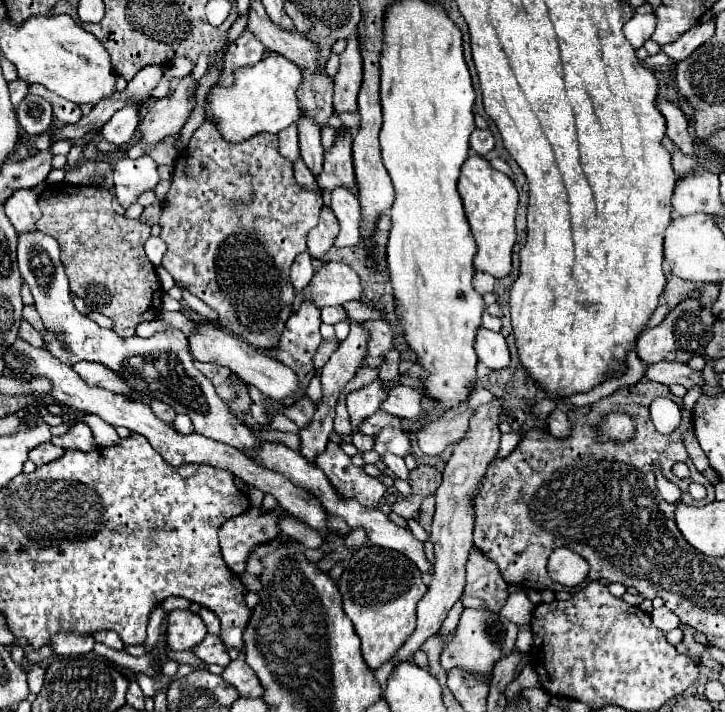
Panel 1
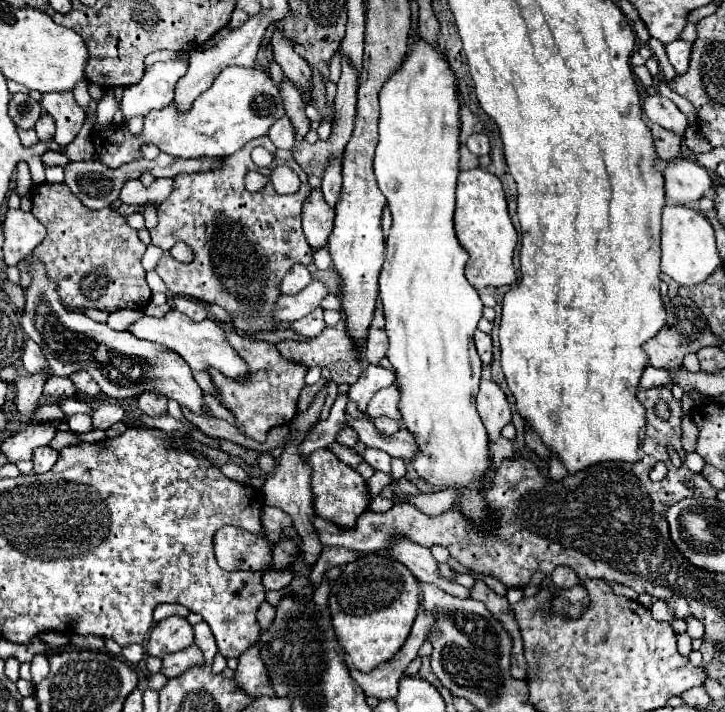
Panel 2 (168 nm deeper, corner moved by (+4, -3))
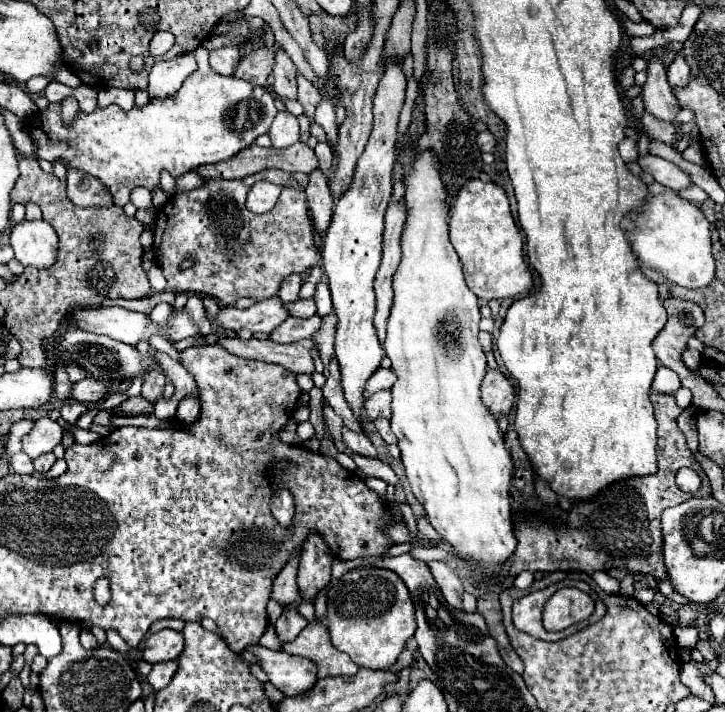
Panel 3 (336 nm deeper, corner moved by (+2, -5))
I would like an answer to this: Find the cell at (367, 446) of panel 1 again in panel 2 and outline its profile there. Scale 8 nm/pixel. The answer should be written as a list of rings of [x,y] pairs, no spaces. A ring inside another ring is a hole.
[[[346,427],[344,431],[338,433],[336,441],[338,441],[340,445],[344,445],[344,447],[356,447],[356,443],[358,443],[358,433],[354,433],[352,427]]]

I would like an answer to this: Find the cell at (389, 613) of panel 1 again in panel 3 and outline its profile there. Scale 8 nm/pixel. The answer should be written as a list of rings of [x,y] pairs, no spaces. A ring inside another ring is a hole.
[[[354,569],[328,587],[326,625],[332,645],[350,655],[358,667],[388,669],[416,631],[414,605],[404,581],[384,569]]]

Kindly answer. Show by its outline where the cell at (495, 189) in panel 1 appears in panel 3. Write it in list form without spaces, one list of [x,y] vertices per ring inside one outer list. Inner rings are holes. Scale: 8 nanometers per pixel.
[[[472,179],[450,207],[450,243],[464,267],[470,291],[484,301],[524,297],[534,287],[532,273],[524,263],[522,235],[510,213],[506,191],[496,183]]]

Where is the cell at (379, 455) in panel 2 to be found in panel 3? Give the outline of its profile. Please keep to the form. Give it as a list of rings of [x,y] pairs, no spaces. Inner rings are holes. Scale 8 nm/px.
[[[342,427],[342,443],[352,449],[358,455],[364,457],[378,457],[376,455],[376,447],[372,445],[372,441],[362,433],[362,431],[350,431],[348,427]]]

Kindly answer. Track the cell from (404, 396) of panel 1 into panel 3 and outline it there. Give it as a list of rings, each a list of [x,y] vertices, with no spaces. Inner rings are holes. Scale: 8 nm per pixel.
[[[376,391],[372,397],[366,399],[364,409],[366,409],[366,417],[370,421],[374,421],[376,417],[386,417],[390,419],[392,411],[390,411],[390,403],[392,403],[392,393],[390,391]]]

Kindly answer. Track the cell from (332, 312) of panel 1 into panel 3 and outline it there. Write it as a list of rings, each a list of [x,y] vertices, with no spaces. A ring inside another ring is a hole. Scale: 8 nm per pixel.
[[[314,315],[310,319],[296,319],[296,317],[288,317],[282,325],[278,325],[272,333],[270,339],[274,343],[294,343],[306,337],[312,337],[318,329],[320,329],[320,317]]]

